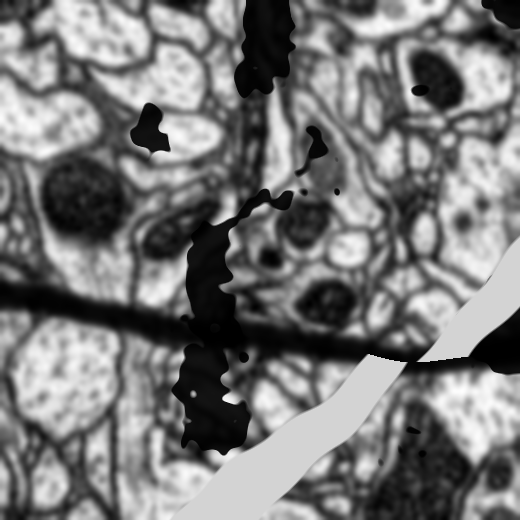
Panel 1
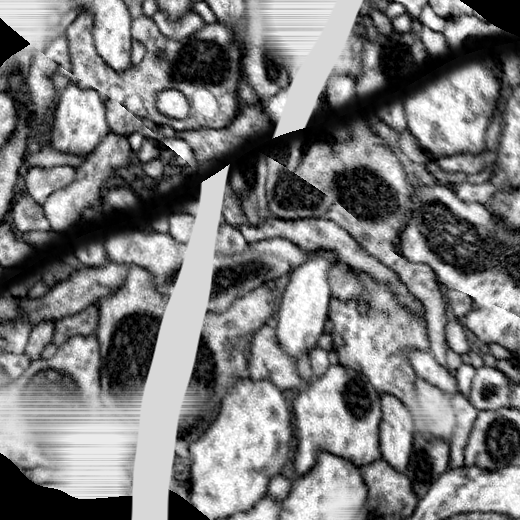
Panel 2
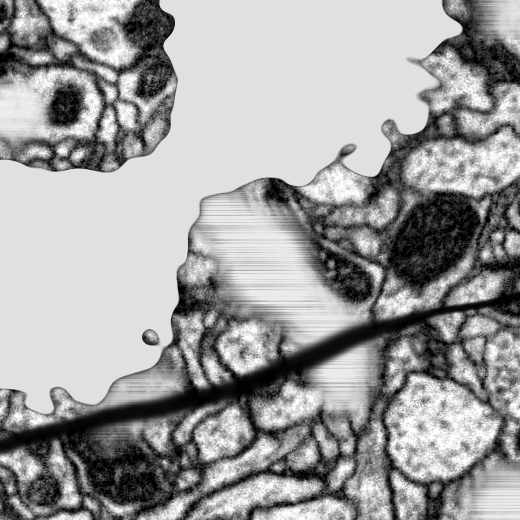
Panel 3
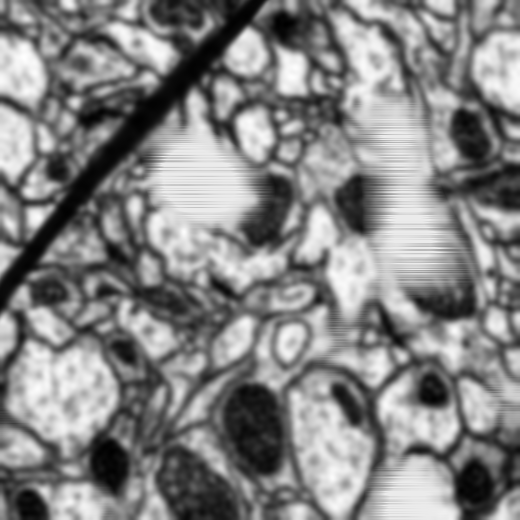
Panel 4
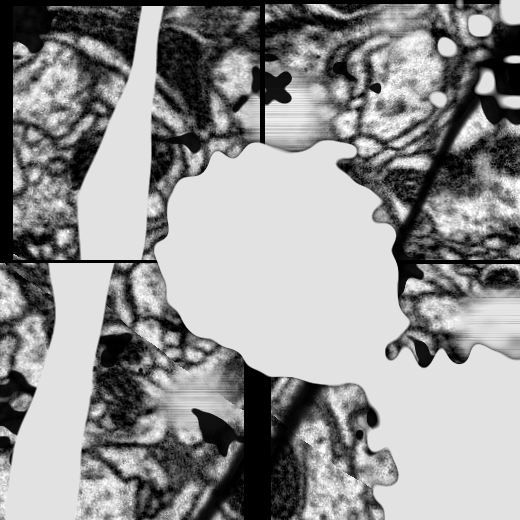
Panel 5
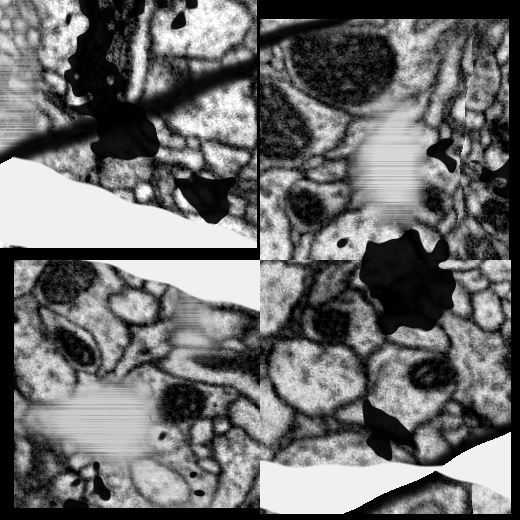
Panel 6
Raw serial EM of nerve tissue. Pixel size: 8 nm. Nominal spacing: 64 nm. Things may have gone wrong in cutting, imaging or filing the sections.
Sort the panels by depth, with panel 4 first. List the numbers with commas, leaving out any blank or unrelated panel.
4, 6, 2, 5, 3, 1

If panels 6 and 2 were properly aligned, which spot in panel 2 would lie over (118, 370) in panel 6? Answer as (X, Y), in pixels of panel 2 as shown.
(218, 139)

